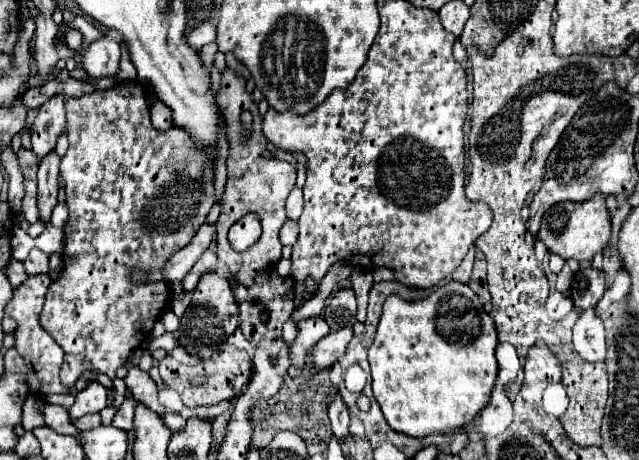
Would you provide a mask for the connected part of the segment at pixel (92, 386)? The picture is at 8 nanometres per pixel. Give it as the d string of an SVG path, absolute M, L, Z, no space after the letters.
M90 382L86 390L76 394L76 402L72 404L70 418L82 418L86 414L96 414L106 408L106 388L98 382Z

